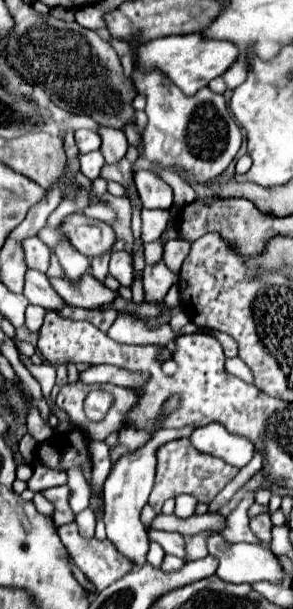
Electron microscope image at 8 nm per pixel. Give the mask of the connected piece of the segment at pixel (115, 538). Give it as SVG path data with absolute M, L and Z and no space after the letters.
M187 425L185 429L167 429L159 431L153 435L153 439L143 445L141 449L123 455L111 469L107 481L105 481L105 527L107 527L107 539L121 551L129 561L135 565L145 565L145 557L149 551L149 537L147 531L139 519L141 509L147 503L147 497L153 489L153 479L155 479L155 451L167 441L173 441L175 437L189 437L193 433L193 427Z

